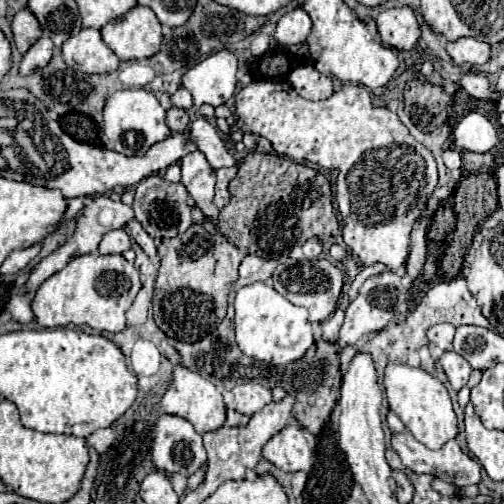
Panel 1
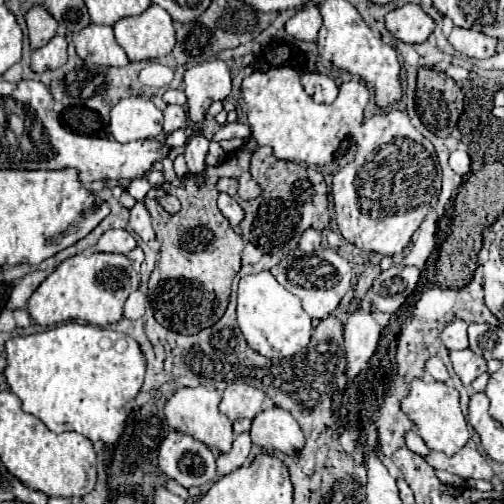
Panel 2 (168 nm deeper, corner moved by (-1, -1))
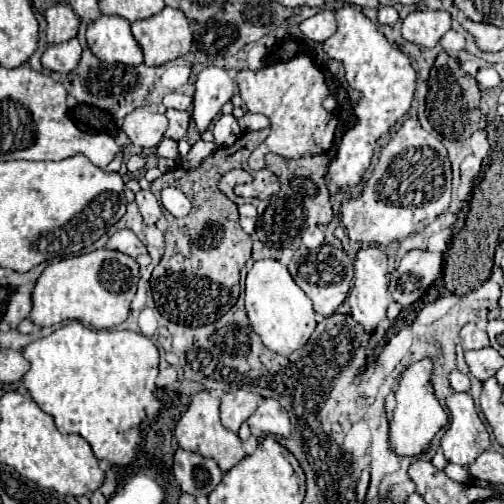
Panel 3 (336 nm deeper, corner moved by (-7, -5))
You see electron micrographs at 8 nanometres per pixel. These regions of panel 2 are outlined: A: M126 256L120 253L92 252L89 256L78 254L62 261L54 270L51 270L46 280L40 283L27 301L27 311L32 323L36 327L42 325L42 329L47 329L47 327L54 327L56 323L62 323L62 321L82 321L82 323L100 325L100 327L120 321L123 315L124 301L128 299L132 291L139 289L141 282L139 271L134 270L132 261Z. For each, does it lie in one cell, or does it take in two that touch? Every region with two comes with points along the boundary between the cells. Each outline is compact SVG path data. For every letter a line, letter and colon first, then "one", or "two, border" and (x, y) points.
A: one

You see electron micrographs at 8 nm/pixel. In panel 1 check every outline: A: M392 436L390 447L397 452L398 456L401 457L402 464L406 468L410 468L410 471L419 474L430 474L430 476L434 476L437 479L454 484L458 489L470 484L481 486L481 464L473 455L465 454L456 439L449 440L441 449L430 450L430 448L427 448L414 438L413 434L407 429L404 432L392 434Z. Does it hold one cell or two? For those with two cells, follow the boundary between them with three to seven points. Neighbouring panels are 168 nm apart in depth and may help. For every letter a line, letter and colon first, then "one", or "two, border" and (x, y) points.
A: one

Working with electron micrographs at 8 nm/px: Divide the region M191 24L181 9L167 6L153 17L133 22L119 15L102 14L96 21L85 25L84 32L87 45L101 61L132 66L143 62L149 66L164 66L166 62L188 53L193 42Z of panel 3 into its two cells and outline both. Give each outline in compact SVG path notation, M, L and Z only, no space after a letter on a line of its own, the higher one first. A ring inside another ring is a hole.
M164 7L153 17L131 22L132 33L149 66L164 66L168 61L182 57L192 46L191 20L181 9Z
M103 15L85 25L85 38L101 61L141 65L144 55L131 30L131 21L119 15Z

